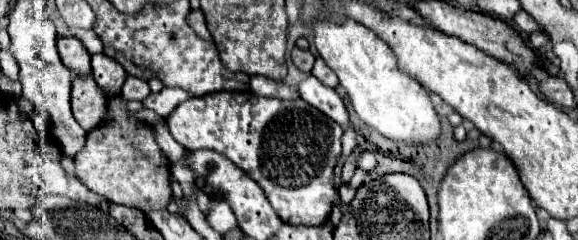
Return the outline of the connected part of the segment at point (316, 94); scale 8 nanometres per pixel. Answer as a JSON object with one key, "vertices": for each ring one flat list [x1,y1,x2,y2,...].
{"vertices":[[308,76,298,84,298,90,300,90,300,98,306,100,310,106,316,106,328,118,336,120,342,128,348,126,346,106,334,88,328,88,318,78]]}

